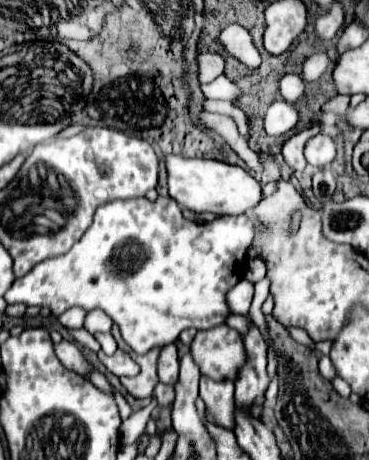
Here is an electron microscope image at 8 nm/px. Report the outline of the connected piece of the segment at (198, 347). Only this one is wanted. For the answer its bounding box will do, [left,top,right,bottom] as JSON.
[190,324,246,382]

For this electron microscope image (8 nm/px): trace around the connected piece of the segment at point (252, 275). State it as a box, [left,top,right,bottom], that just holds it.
[244,259,266,284]

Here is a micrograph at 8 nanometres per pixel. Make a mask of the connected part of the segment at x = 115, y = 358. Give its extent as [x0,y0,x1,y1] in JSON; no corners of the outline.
[98,348,138,377]

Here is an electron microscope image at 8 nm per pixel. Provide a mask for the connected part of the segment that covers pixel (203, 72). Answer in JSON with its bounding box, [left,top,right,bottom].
[198,52,224,82]

